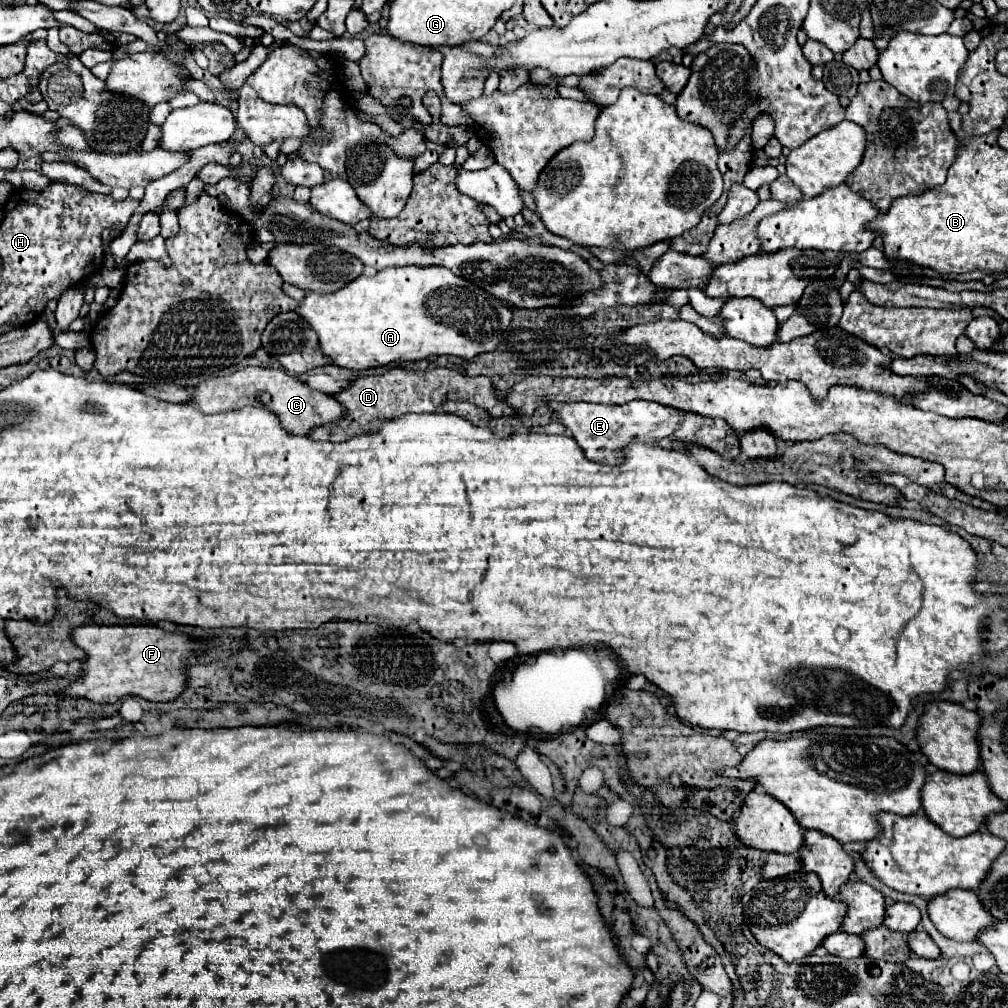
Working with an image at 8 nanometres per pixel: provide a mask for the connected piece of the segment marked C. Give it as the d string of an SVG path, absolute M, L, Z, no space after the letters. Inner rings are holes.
M244 367L226 377L200 381L192 389L192 399L188 403L204 413L222 413L246 405L266 407L280 419L280 425L284 425L286 431L294 435L306 435L310 429L336 421L344 415L344 407L332 395L314 391L298 377L292 377L284 369L274 367Z

